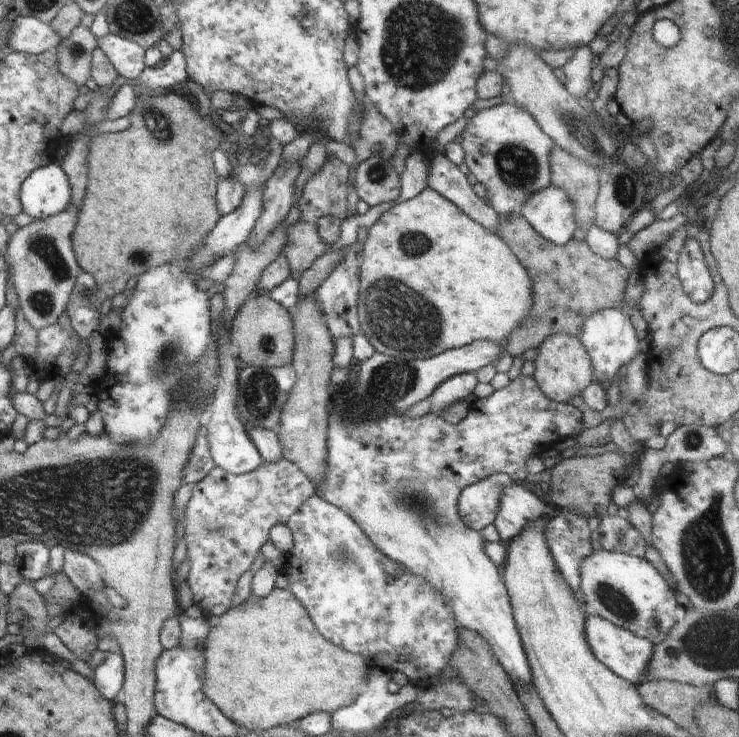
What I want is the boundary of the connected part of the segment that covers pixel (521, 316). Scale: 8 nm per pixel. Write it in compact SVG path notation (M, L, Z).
M409 190L406 201L384 212L367 229L364 250L359 255L361 285L357 315L363 335L376 353L399 355L410 361L427 359L476 341L504 344L512 329L527 318L532 285L523 264L496 233L472 220L436 191Z

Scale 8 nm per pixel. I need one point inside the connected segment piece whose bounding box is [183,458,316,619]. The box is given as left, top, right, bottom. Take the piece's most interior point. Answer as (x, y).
(228, 519)

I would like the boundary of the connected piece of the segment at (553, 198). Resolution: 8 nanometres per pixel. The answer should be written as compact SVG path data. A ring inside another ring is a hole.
M560 187L543 188L528 197L521 215L550 243L562 246L572 240L577 228L577 208Z

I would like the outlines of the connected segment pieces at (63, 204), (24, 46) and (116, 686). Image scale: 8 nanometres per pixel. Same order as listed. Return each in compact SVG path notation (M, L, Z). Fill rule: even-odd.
M47 164L32 171L22 186L24 212L45 219L66 211L72 204L72 184L66 165Z
M16 15L7 32L7 45L15 53L39 55L56 50L59 42L55 29L34 17Z
M105 651L106 658L95 668L94 684L105 699L115 700L125 679L124 661L121 651Z

